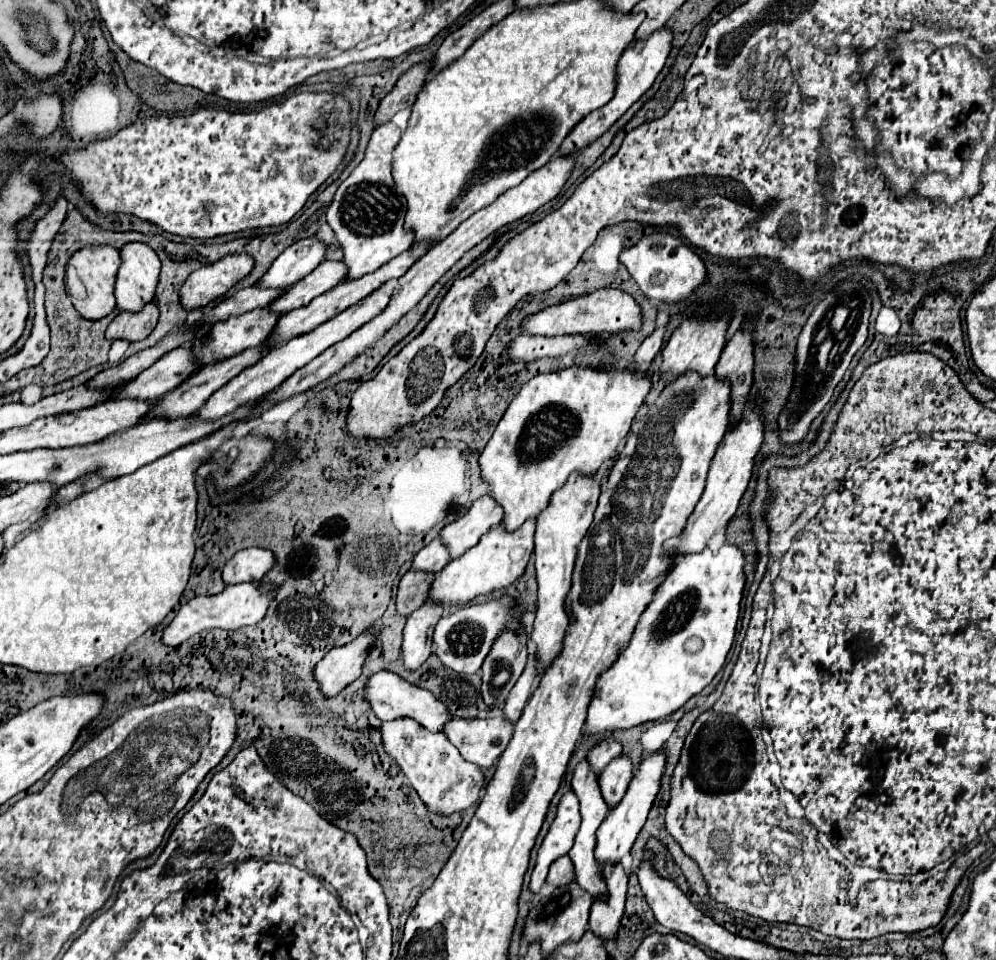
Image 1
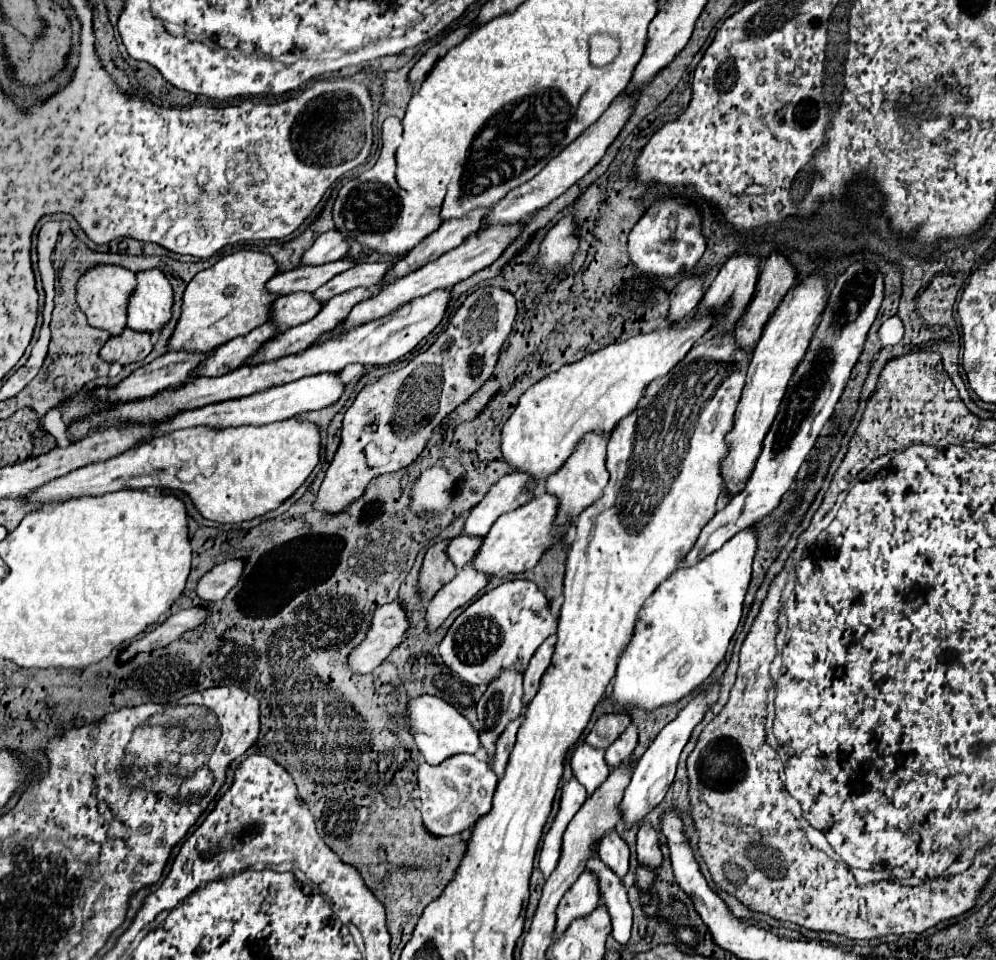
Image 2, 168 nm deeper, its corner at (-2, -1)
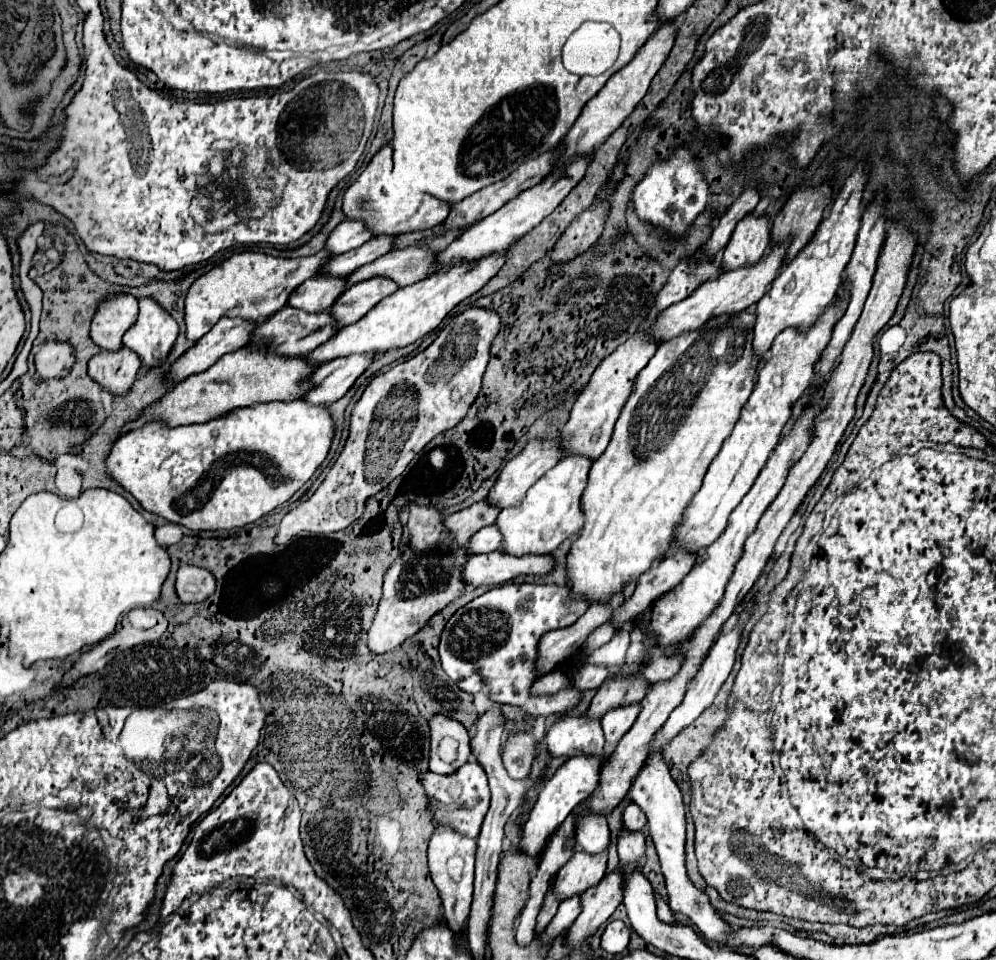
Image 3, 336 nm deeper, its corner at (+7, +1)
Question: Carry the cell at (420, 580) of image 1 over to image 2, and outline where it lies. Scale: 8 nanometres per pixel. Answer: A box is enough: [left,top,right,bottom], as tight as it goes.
[419,542,457,602]

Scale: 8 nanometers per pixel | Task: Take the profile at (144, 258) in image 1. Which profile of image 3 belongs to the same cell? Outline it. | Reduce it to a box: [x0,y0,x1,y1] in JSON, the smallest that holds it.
[124,298,178,368]

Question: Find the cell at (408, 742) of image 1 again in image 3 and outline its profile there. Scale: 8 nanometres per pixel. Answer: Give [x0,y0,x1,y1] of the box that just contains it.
[424,762,490,838]

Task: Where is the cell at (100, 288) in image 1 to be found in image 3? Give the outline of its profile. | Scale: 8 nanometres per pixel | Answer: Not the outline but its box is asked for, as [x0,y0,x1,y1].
[90,296,138,350]

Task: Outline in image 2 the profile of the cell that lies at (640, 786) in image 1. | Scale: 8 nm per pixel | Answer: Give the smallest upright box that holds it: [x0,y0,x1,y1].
[621,682,717,828]

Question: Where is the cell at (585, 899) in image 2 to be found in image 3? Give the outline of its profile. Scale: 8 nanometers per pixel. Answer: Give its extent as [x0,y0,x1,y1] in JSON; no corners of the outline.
[556,850,608,900]

